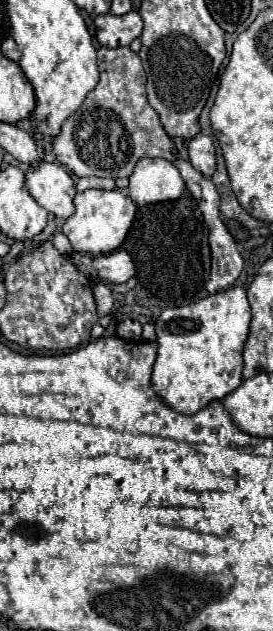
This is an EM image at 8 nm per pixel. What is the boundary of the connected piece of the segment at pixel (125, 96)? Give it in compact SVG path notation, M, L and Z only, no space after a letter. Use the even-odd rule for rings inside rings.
M128 46L100 48L98 50L100 82L88 92L82 106L62 124L60 134L54 138L54 154L72 174L126 178L132 174L134 164L144 158L172 160L172 138L164 132L156 110L146 100L146 74L140 56Z

